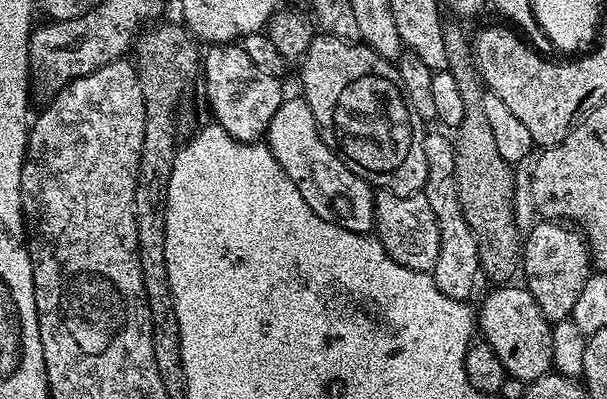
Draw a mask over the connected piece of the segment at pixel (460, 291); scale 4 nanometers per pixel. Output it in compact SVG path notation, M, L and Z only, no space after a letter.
M428 131L424 137L426 153L426 181L423 194L430 201L430 209L434 209L434 217L438 221L438 261L432 266L432 280L446 293L446 297L471 300L472 290L476 287L476 275L481 274L478 261L478 245L474 241L474 233L470 225L466 225L466 217L462 217L462 207L458 205L458 189L454 177L453 140L443 135L445 132Z

